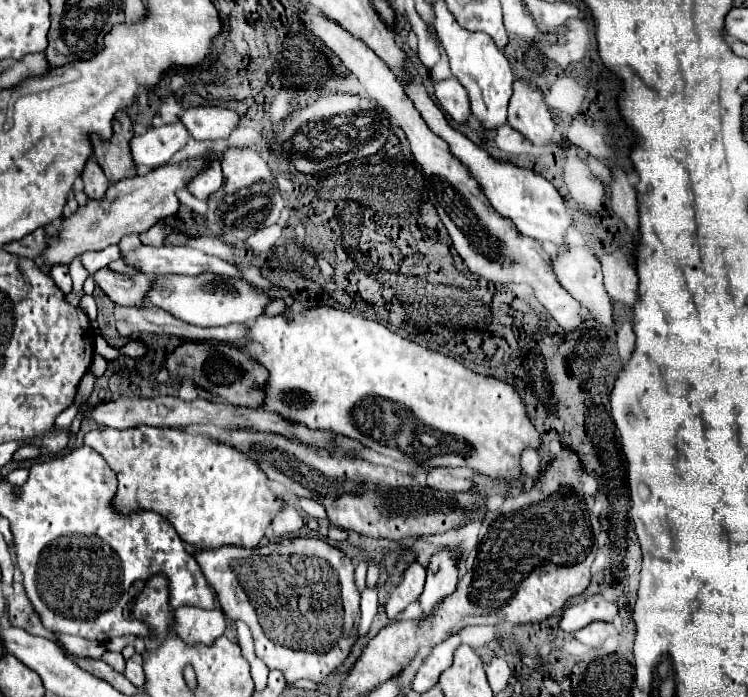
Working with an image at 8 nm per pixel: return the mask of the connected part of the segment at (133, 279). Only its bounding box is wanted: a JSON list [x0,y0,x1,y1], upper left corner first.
[95,268,155,306]

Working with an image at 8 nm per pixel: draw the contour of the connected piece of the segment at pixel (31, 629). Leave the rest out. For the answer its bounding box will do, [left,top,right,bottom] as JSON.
[7,582,55,640]

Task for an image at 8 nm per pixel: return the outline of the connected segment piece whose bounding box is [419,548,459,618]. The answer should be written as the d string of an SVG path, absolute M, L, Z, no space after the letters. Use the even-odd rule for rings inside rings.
M441 550L431 558L431 564L427 568L427 582L425 590L419 598L423 618L429 618L435 612L435 606L447 598L447 594L455 592L459 580L459 568L455 566L451 550Z

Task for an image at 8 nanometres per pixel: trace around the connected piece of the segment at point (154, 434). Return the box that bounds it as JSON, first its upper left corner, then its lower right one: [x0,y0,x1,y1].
[85,426,285,548]

